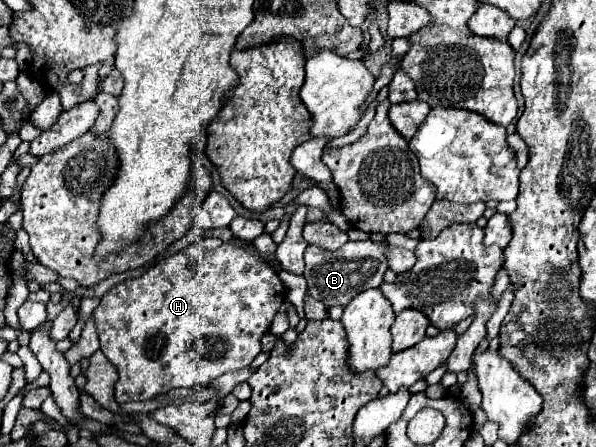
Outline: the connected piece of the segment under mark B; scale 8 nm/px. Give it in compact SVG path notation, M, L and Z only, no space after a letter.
M371 240L365 242L347 242L341 248L333 252L325 252L317 246L307 246L305 250L305 280L309 286L309 294L313 298L321 298L325 308L331 306L347 306L353 296L377 288L381 284L381 278L387 270L387 258L383 244L373 244Z

